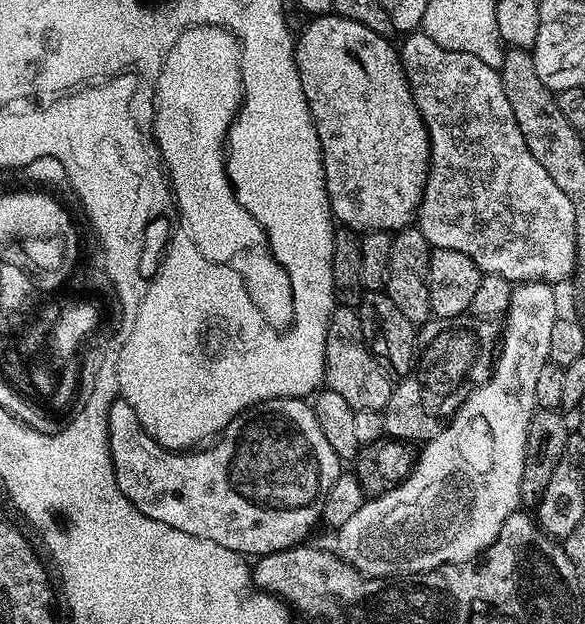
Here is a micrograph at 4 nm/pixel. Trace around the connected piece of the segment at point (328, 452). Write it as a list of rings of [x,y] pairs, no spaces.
[[[279,397],[278,399],[266,399],[262,403],[252,405],[243,415],[238,416],[224,428],[224,430],[207,447],[197,448],[195,451],[177,451],[164,449],[151,437],[138,423],[138,415],[124,400],[113,400],[110,407],[110,427],[108,428],[108,446],[110,455],[114,459],[114,475],[118,479],[118,487],[134,503],[134,507],[142,515],[154,519],[158,523],[166,523],[178,531],[186,531],[186,535],[197,536],[198,539],[210,539],[210,543],[222,543],[222,547],[230,547],[230,551],[241,555],[256,552],[256,555],[273,553],[276,549],[288,549],[292,545],[299,545],[304,537],[317,524],[322,521],[324,511],[324,499],[334,487],[334,483],[340,478],[342,472],[342,460],[334,453],[333,447],[326,441],[322,428],[318,425],[313,406],[307,400],[299,397]]]

